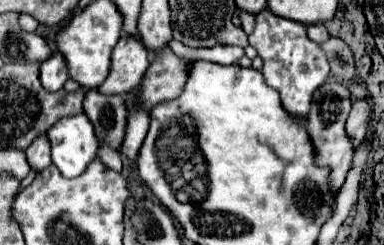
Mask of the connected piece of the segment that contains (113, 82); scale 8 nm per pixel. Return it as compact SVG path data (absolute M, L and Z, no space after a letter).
M123 33L113 49L109 77L99 87L99 91L105 95L125 95L129 91L135 91L141 85L147 67L149 53L145 45L137 37Z

